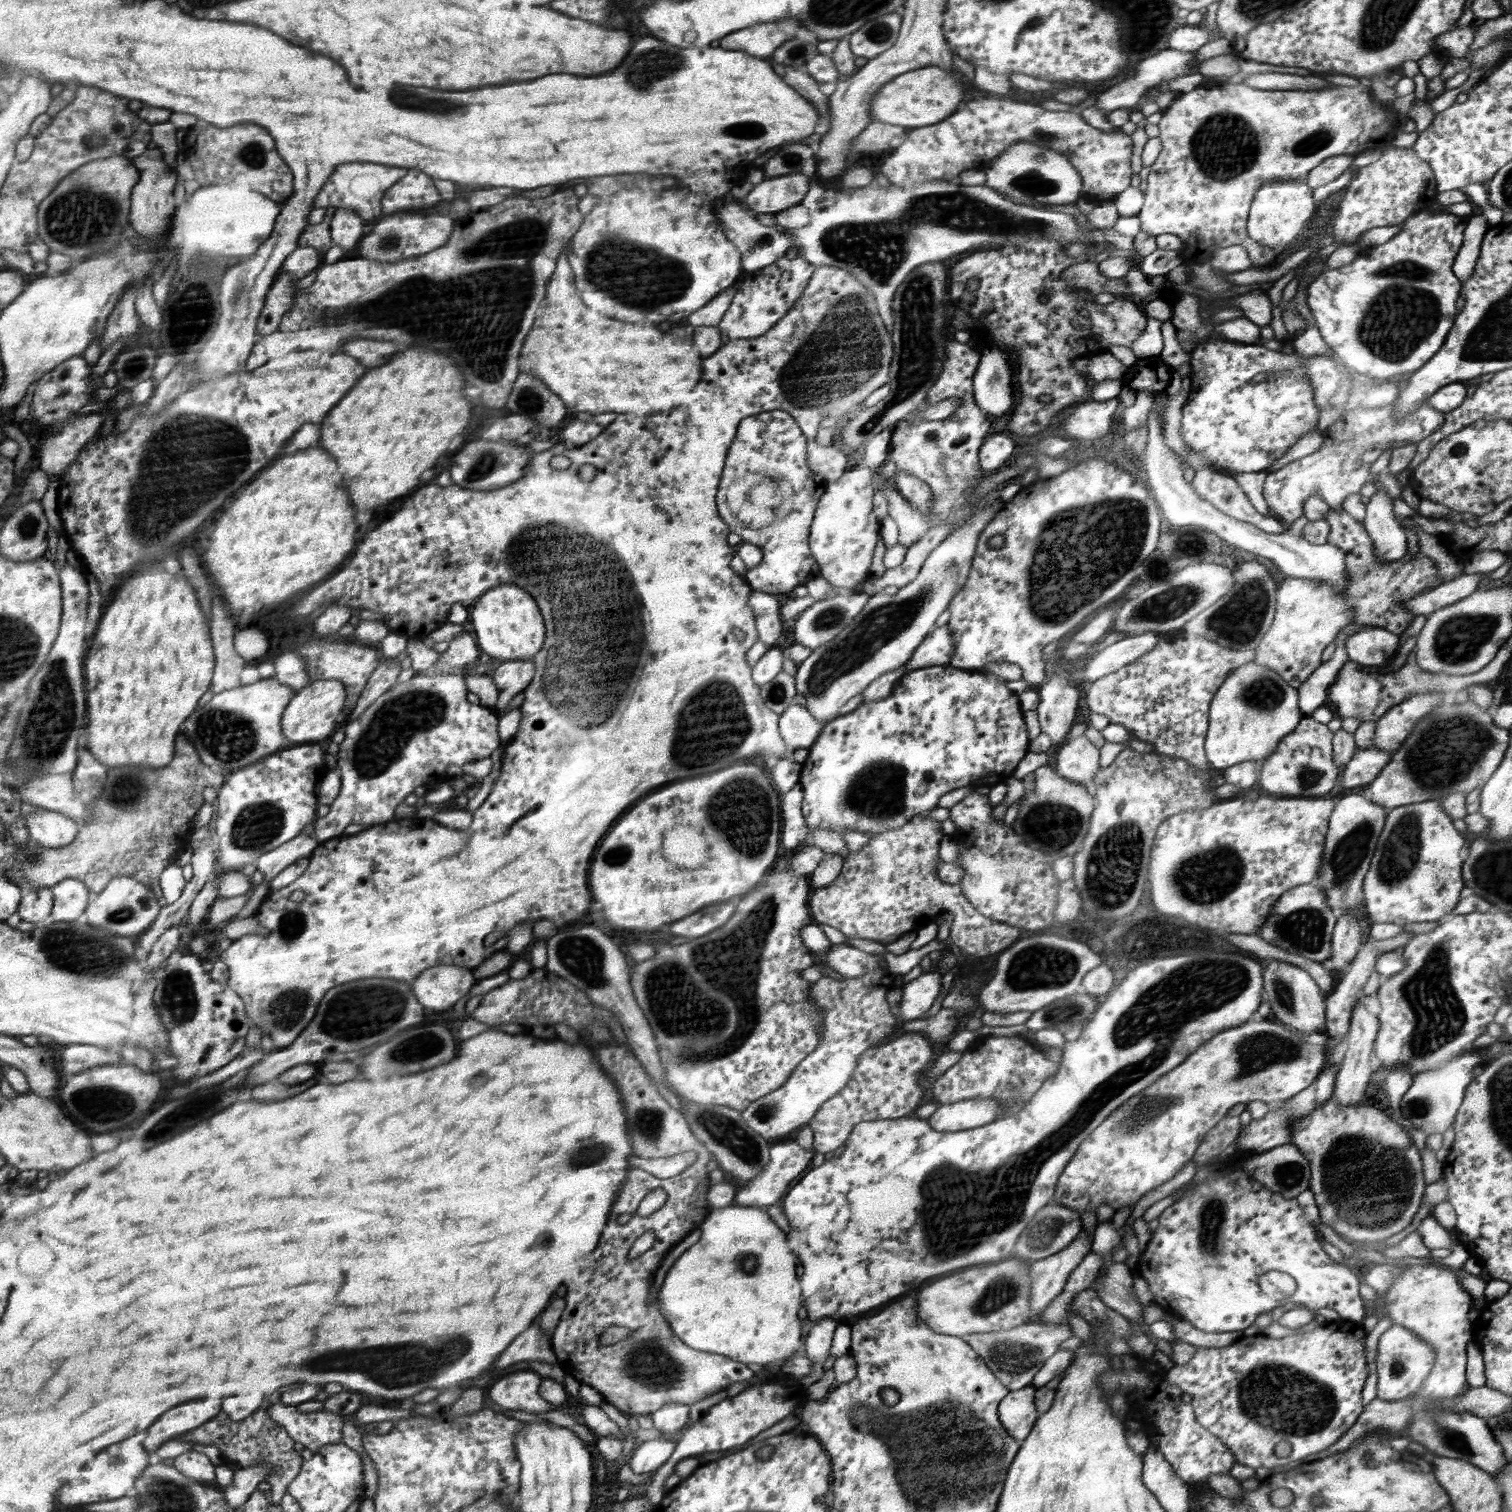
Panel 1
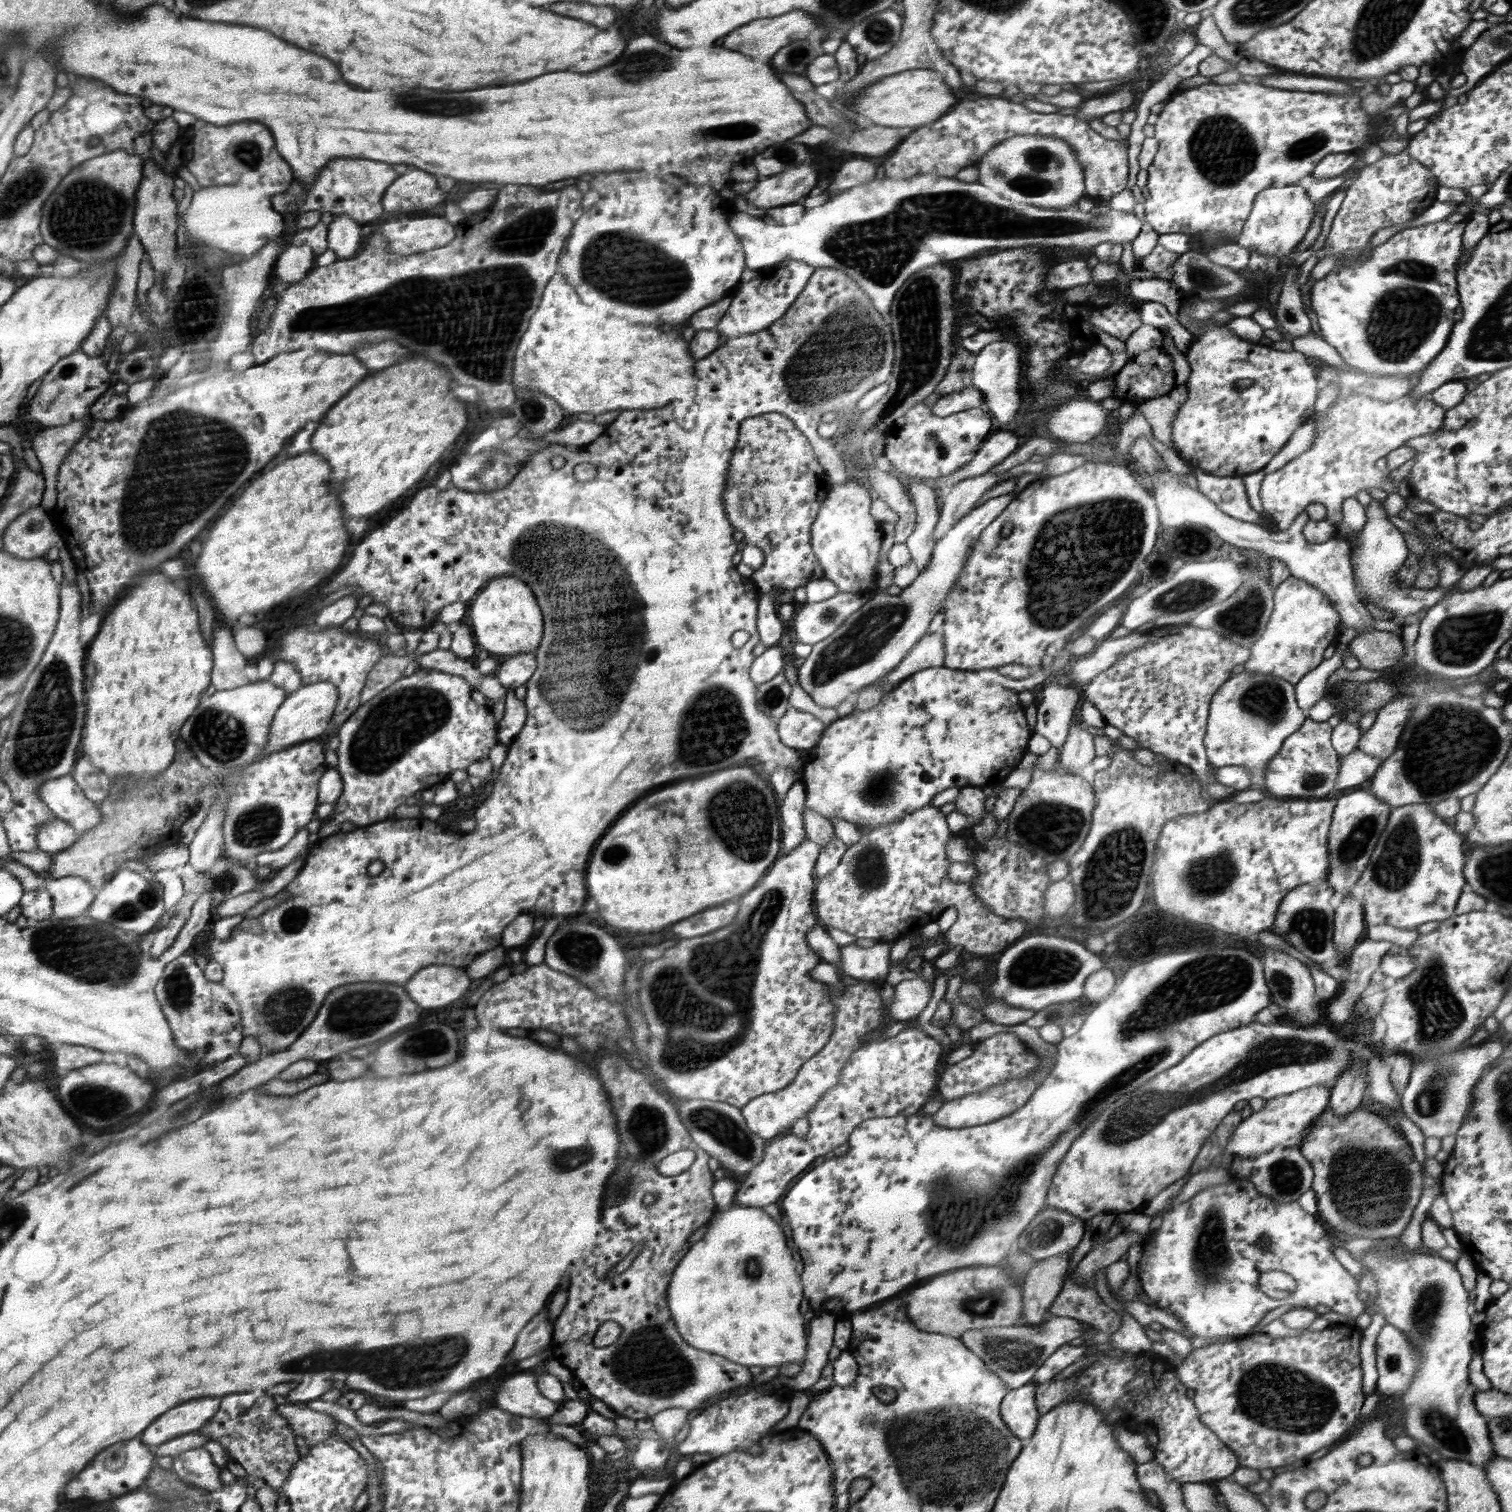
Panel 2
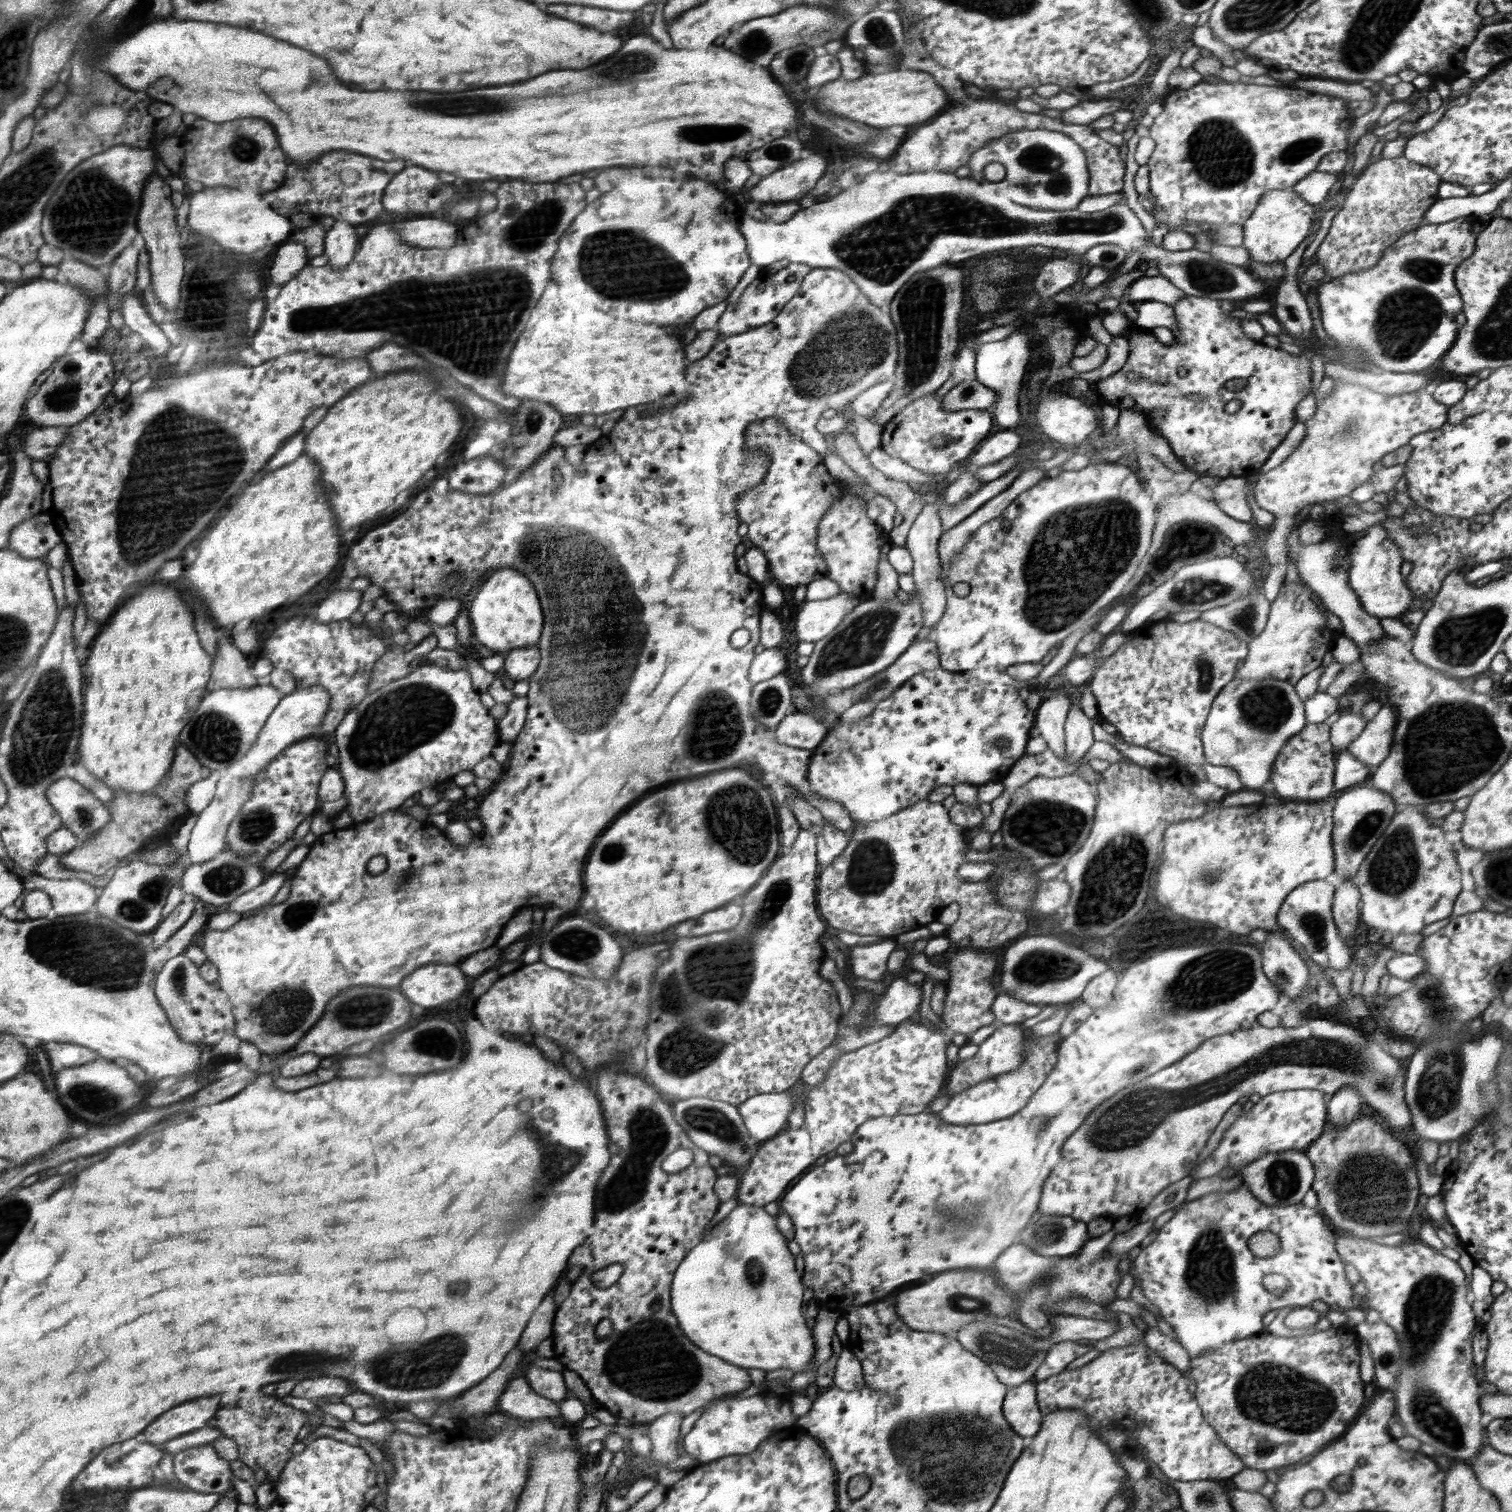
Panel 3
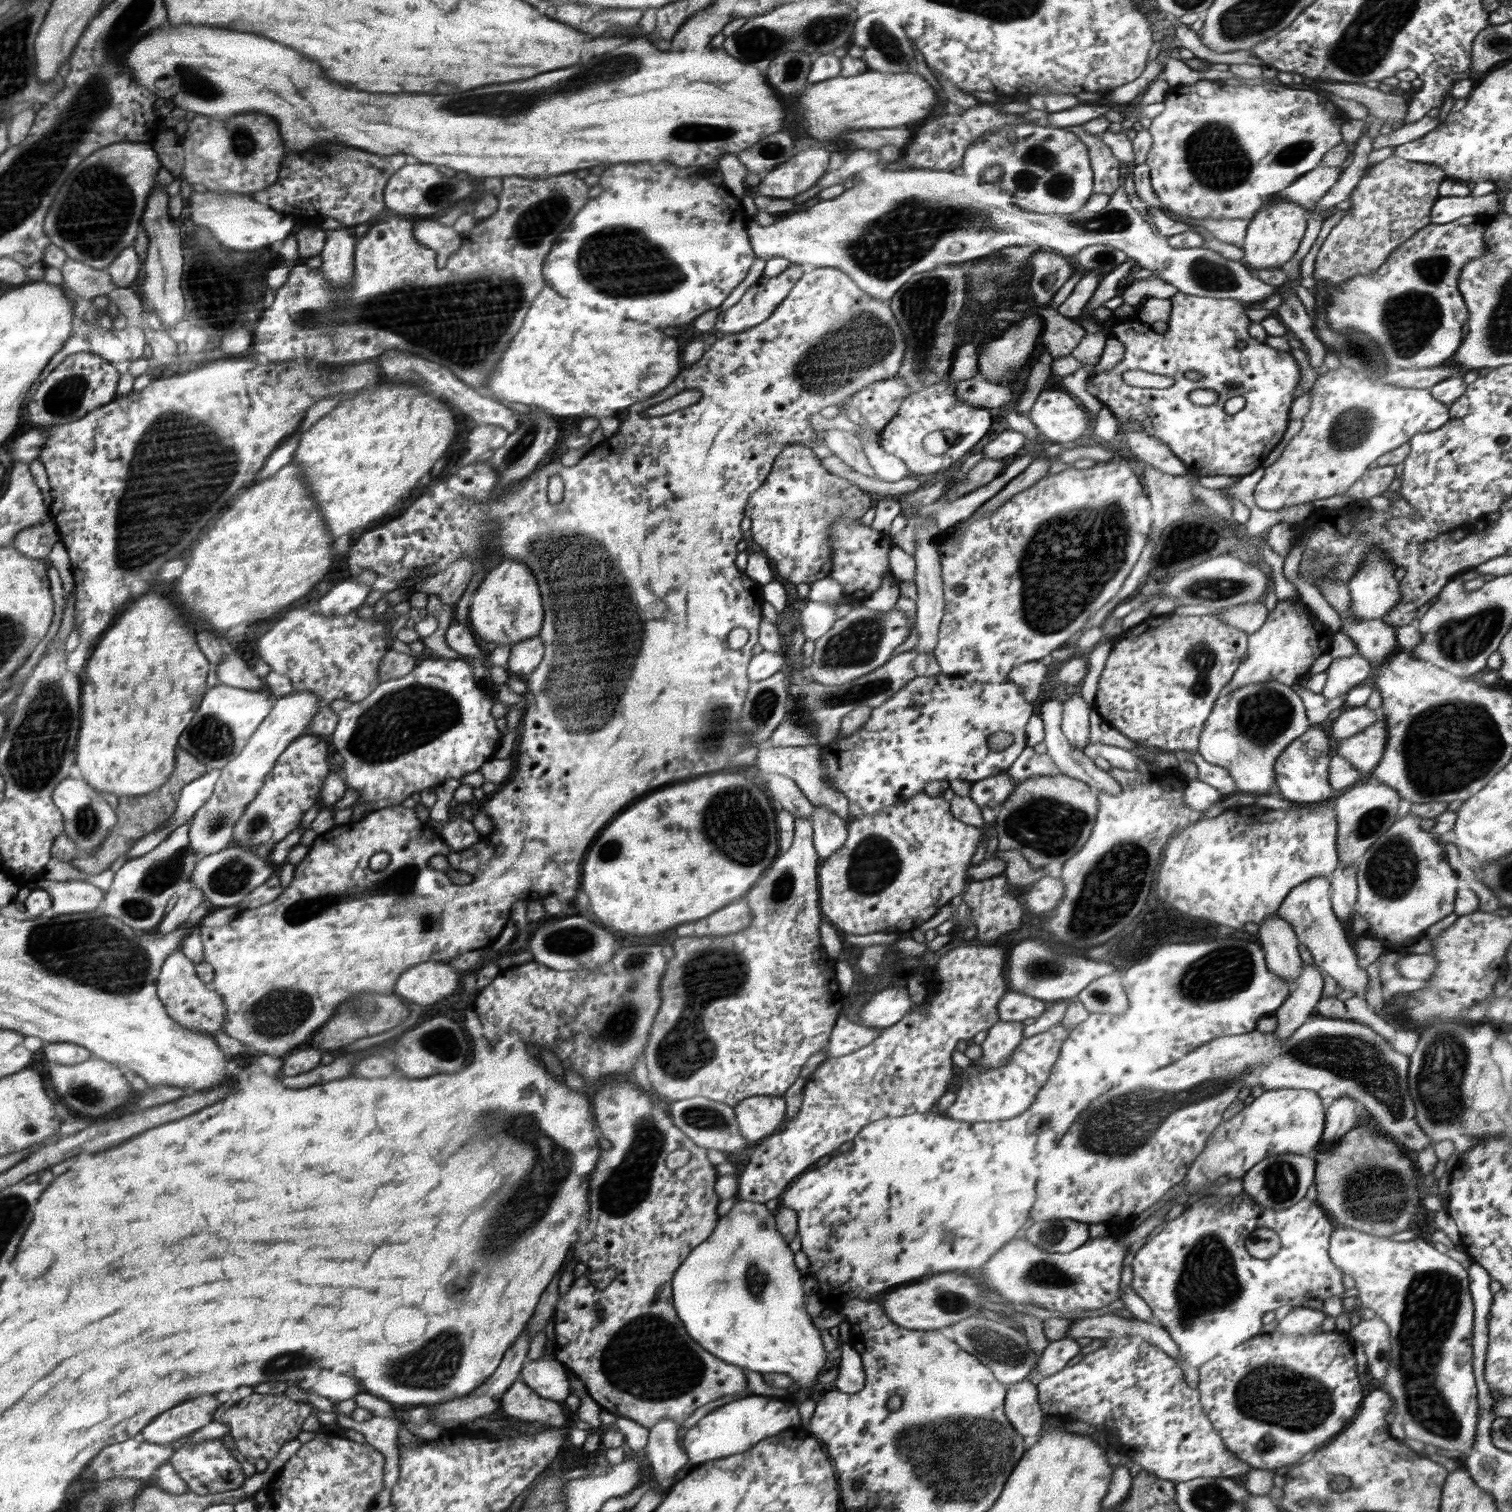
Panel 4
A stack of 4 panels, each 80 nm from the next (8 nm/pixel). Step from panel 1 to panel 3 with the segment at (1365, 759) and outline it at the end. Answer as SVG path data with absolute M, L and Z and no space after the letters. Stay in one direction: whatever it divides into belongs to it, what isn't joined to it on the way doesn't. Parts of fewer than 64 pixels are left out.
M1341 751L1335 759L1334 784L1335 791L1350 788L1354 784L1360 784L1370 779L1372 770L1367 764L1359 761L1351 752Z

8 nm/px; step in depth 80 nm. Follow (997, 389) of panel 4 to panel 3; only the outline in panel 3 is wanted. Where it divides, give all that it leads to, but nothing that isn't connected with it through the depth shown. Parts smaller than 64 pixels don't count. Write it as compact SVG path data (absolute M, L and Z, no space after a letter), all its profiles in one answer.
M974 379L962 380L943 397L946 410L988 409L996 402L997 394Z

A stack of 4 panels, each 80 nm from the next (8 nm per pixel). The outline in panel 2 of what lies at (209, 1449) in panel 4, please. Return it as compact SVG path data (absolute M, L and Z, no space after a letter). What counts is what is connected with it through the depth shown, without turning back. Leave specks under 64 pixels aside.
M198 1447L173 1457L174 1474L180 1482L198 1486L207 1493L214 1493L220 1488L220 1470L214 1466L212 1456L203 1447Z

